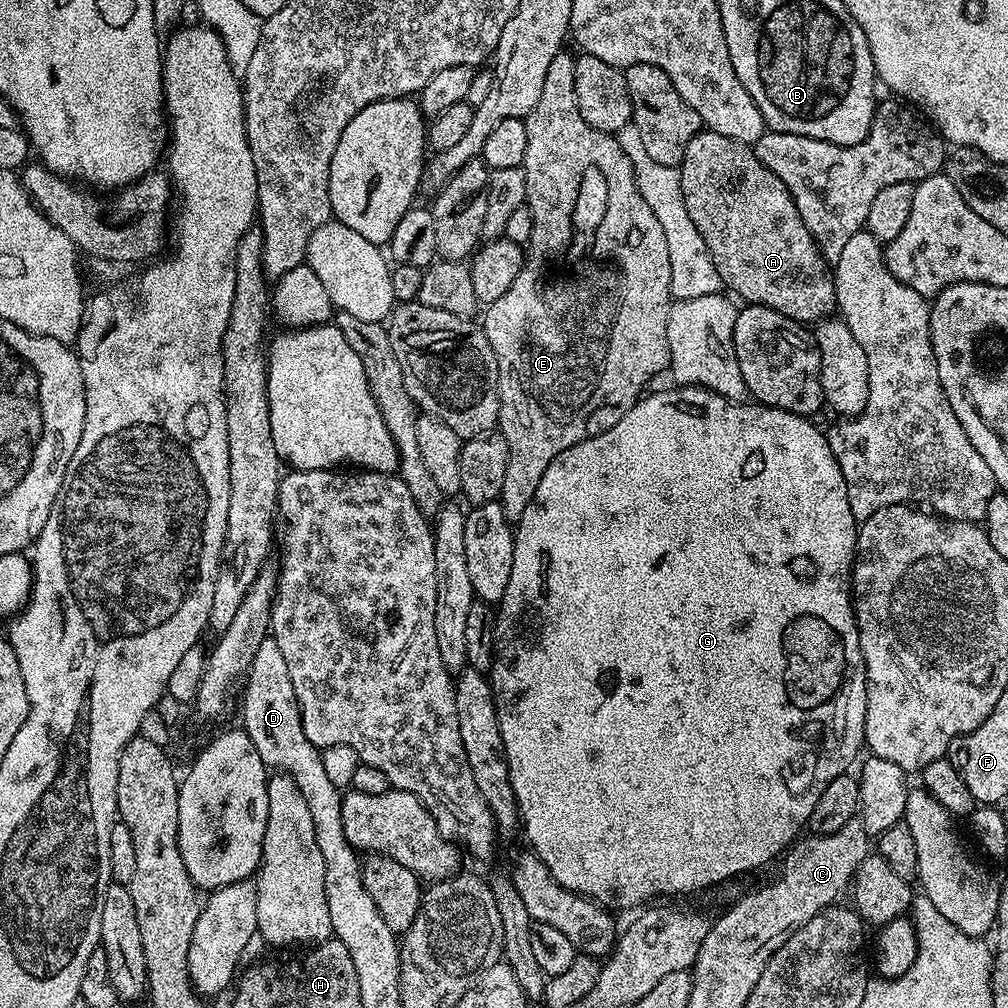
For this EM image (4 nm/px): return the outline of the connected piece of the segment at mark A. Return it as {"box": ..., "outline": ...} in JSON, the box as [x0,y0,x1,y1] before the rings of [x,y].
{"box":[678,130,837,326],"outline":[[[702,130],[690,138],[678,171],[686,210],[690,210],[698,234],[702,234],[702,242],[706,242],[710,250],[718,274],[744,302],[778,310],[778,314],[786,314],[786,318],[805,326],[827,320],[837,311],[836,282],[829,261],[824,259],[810,230],[806,230],[806,222],[802,222],[802,214],[798,214],[798,206],[794,206],[794,198],[790,190],[786,190],[782,178],[766,170],[749,145]]]}

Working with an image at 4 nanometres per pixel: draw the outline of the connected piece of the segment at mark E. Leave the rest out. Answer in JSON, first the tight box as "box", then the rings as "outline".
{"box":[482,50,674,522],"outline":[[[561,50],[550,62],[550,70],[546,70],[546,86],[542,86],[542,98],[538,98],[538,106],[529,116],[523,117],[526,126],[526,158],[522,165],[526,174],[526,206],[532,214],[532,233],[526,245],[526,259],[518,278],[492,304],[487,305],[482,316],[482,327],[490,346],[494,346],[494,358],[498,358],[500,371],[500,423],[499,435],[504,437],[508,447],[508,465],[506,478],[502,482],[502,490],[498,503],[504,508],[508,520],[518,522],[530,506],[534,494],[538,490],[538,482],[542,482],[542,474],[550,466],[550,462],[560,459],[561,454],[570,450],[583,440],[593,440],[598,434],[610,430],[626,415],[636,401],[645,395],[648,383],[655,378],[656,372],[669,367],[670,346],[666,338],[666,322],[668,311],[672,309],[674,297],[671,292],[670,249],[666,247],[666,234],[662,234],[662,226],[654,215],[654,210],[646,206],[646,198],[636,185],[636,174],[632,169],[630,158],[622,150],[619,139],[613,133],[594,130],[582,118],[576,97],[574,78],[576,77],[576,56]]]}

